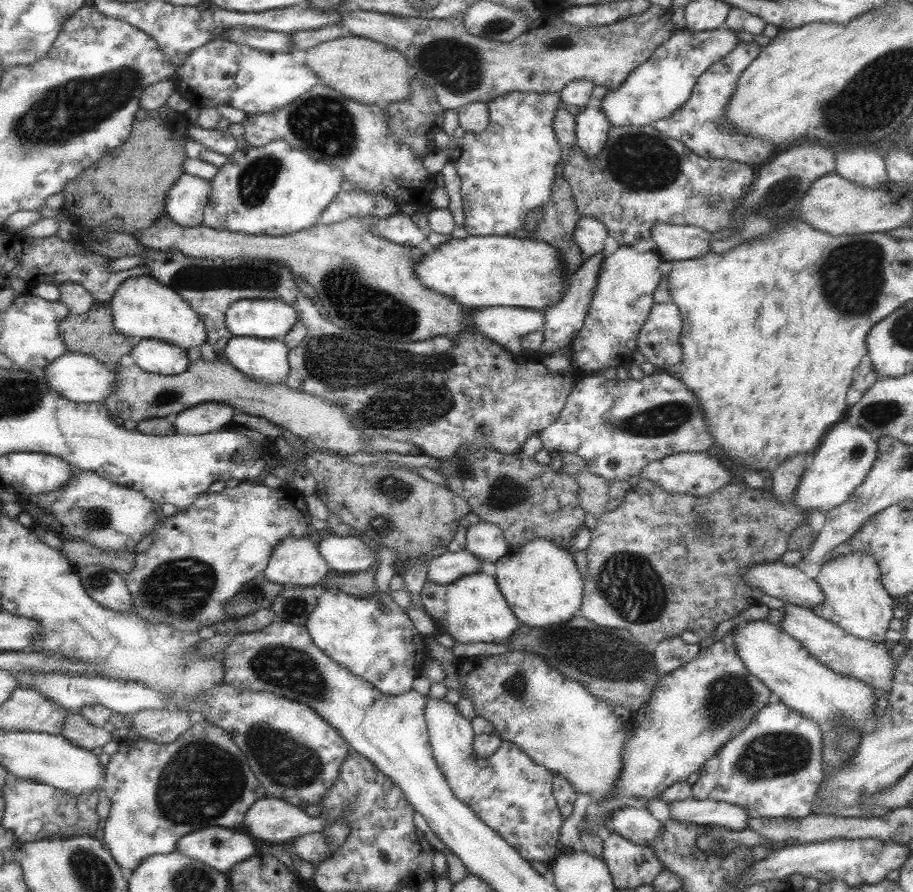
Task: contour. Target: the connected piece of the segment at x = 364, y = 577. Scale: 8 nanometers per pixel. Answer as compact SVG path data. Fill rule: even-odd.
M373 545L372 551L376 553L376 562L374 566L370 566L364 572L354 574L345 574L343 576L327 576L318 583L317 588L320 590L342 590L346 594L356 596L376 595L380 590L375 586L375 574L378 570L380 560L378 559L378 552L375 551L376 546Z

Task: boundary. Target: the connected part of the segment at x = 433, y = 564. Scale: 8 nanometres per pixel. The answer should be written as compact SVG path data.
M466 549L458 552L446 551L442 555L430 559L426 580L437 585L445 585L481 570L484 570L484 566L472 552Z

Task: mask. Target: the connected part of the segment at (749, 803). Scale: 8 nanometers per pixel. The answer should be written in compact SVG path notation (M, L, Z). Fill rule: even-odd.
M782 701L766 704L756 712L750 725L725 743L721 750L701 766L700 778L692 786L696 800L715 800L740 806L751 818L805 818L814 812L816 792L825 778L821 747L822 727L790 710Z

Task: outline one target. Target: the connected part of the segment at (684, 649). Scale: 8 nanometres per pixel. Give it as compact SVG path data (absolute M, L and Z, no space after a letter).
M678 636L666 638L655 645L652 660L658 673L663 677L670 671L690 662L701 648L700 644L687 644Z

